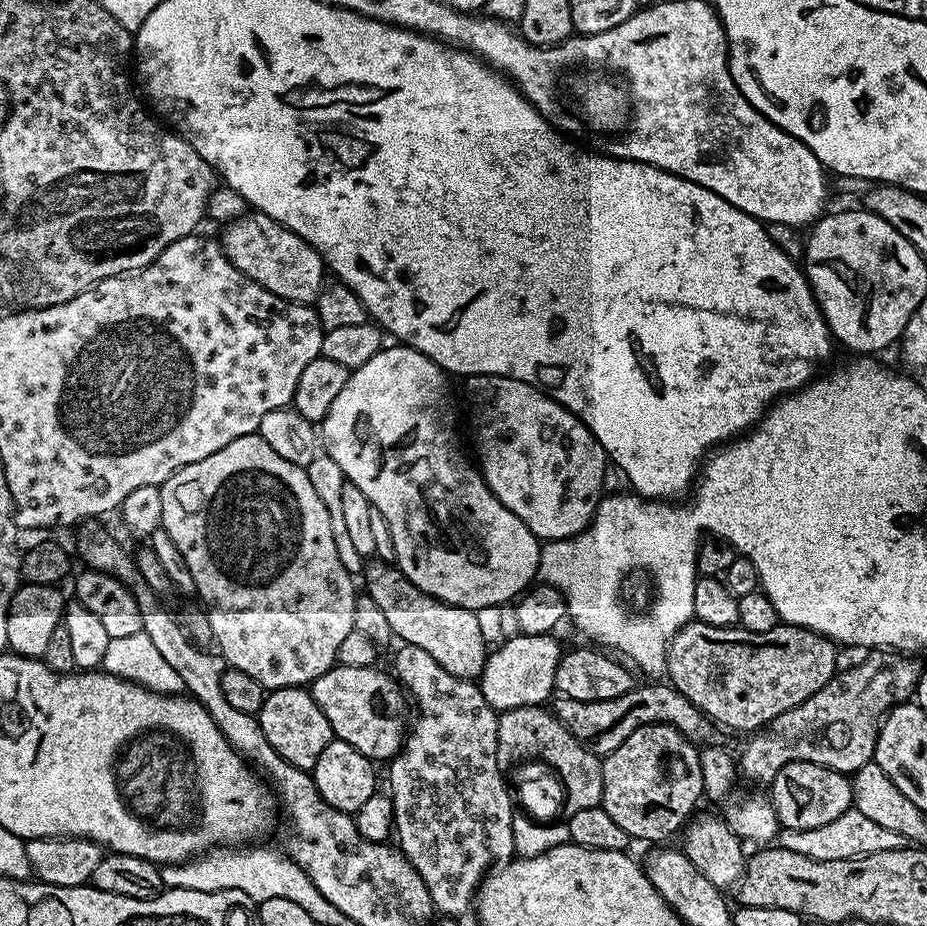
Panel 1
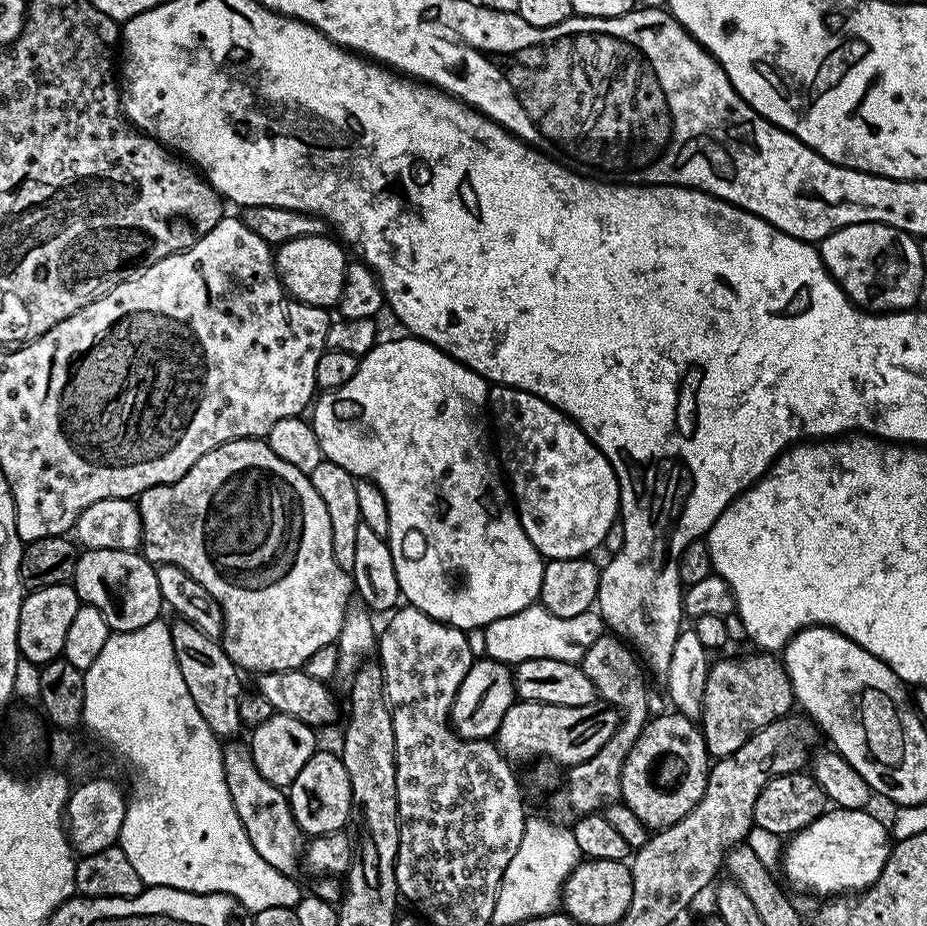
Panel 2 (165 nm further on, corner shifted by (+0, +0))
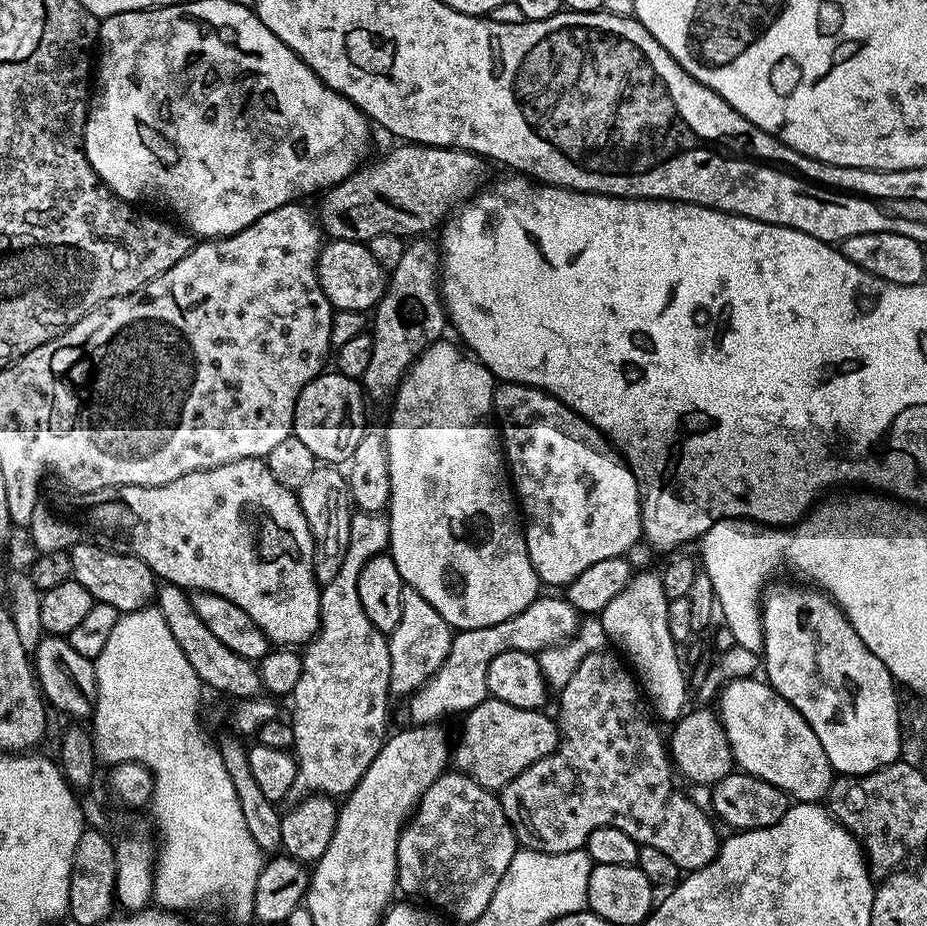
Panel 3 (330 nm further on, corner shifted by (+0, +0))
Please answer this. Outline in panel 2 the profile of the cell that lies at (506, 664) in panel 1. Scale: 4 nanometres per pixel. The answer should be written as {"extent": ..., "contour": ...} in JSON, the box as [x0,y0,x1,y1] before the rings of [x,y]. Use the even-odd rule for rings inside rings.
{"extent":[450,659,517,740],"contour":[[[477,659],[466,678],[462,678],[462,686],[458,686],[458,694],[452,703],[450,727],[463,740],[492,740],[498,726],[502,726],[502,718],[506,718],[506,710],[510,710],[517,699],[513,669],[497,660]]]}

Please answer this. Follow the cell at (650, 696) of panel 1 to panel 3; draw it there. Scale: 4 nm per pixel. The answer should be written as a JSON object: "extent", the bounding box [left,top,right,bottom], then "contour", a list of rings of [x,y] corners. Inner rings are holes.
{"extent":[454,700,560,790],"contour":[[[484,700],[478,706],[474,706],[463,717],[464,725],[460,728],[460,741],[454,744],[454,768],[457,772],[464,773],[474,782],[478,782],[484,788],[499,790],[505,788],[522,770],[534,766],[546,754],[550,754],[560,744],[560,730],[555,719],[547,716],[547,711],[535,708],[519,708],[510,706],[510,702]]]}

